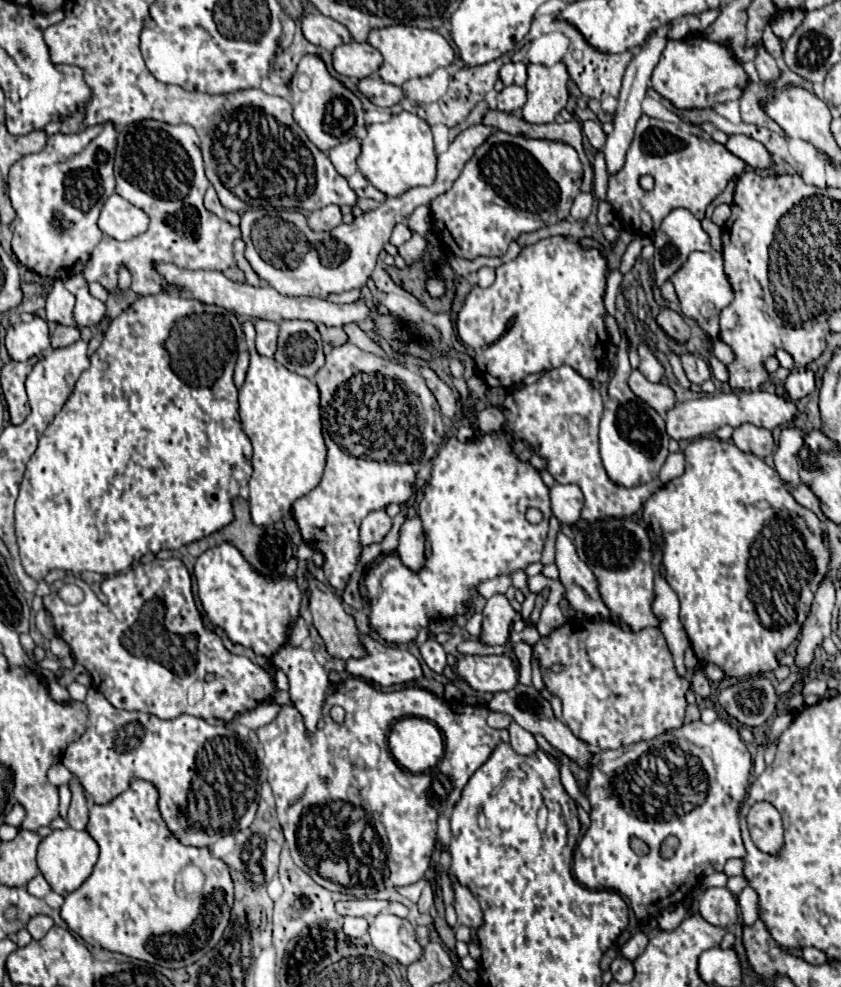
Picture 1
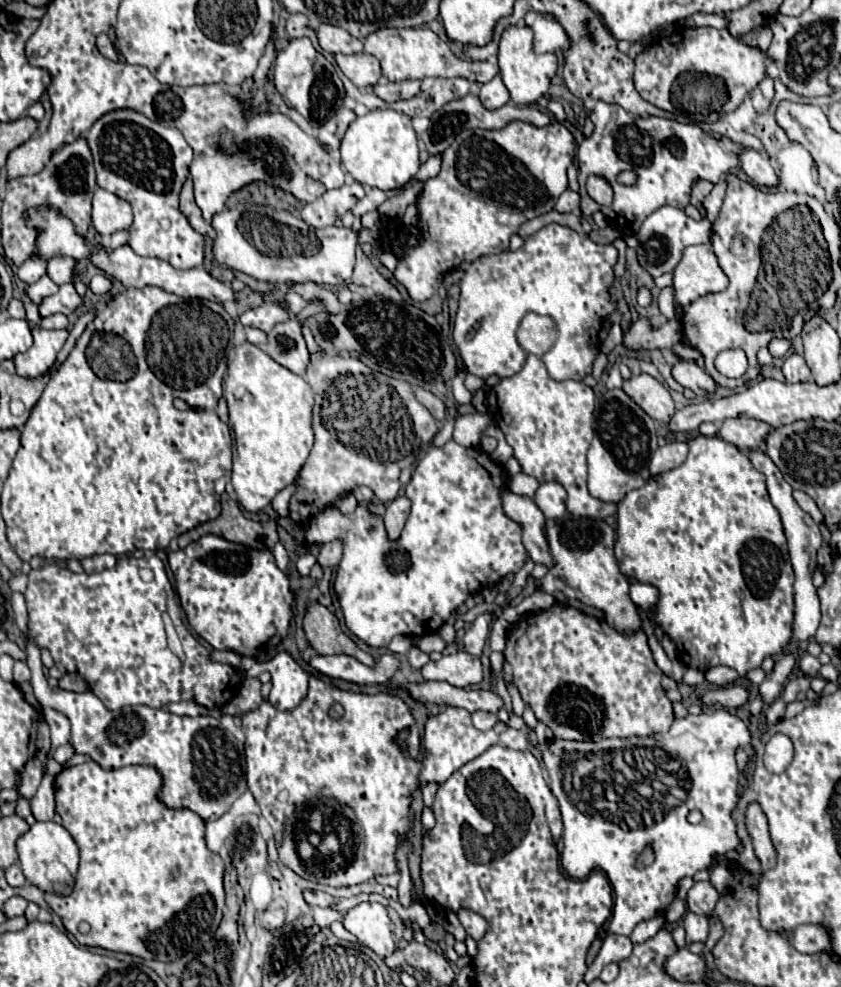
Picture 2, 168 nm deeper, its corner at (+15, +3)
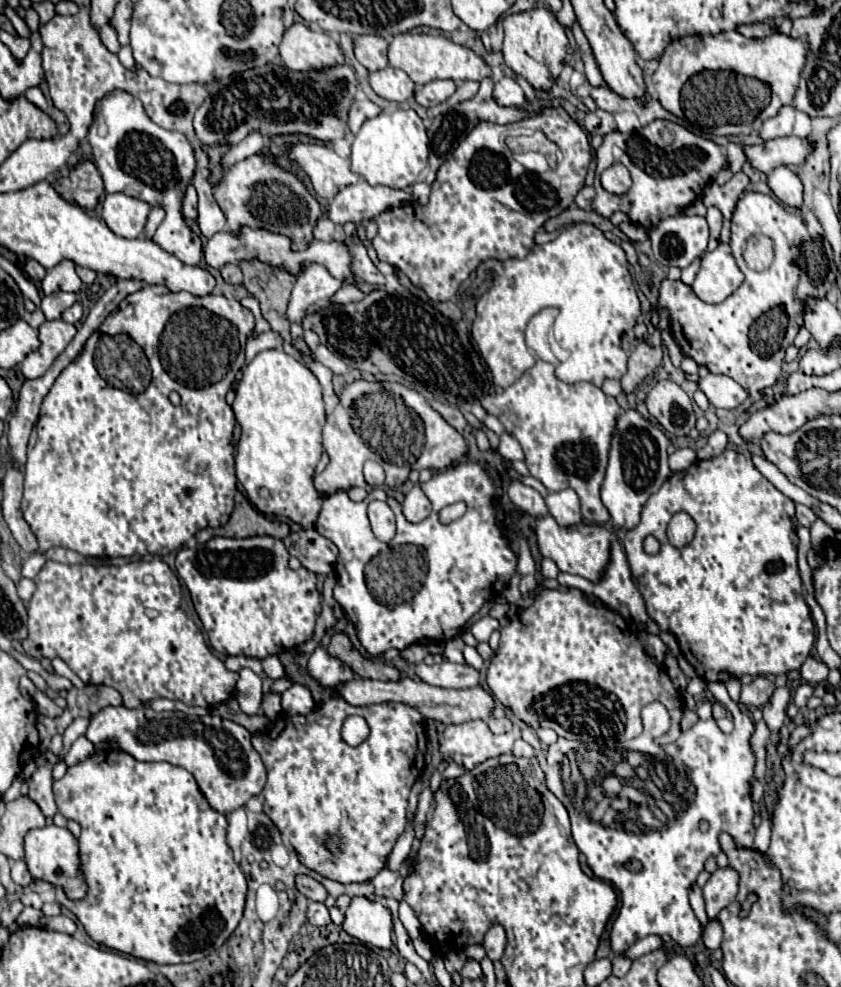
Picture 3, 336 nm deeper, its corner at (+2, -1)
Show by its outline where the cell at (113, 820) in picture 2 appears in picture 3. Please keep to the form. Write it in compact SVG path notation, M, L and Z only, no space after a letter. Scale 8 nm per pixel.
M100 751L76 765L68 767L66 775L60 781L54 781L54 797L56 797L58 811L66 819L78 821L82 827L78 845L80 845L82 871L86 875L86 883L88 883L86 899L70 901L64 895L62 887L56 887L56 901L60 905L68 907L78 917L78 921L84 925L84 929L92 937L92 941L96 941L98 945L116 949L120 953L132 955L136 959L146 959L146 961L154 961L154 963L192 963L202 957L208 957L210 953L218 951L224 945L224 941L232 935L232 931L238 927L238 923L242 919L244 899L246 899L246 877L244 877L240 865L232 859L232 851L226 845L226 825L228 825L226 817L214 809L210 809L210 805L202 797L194 777L186 769L170 765L170 763L136 761L134 757L130 757L124 751L108 751L108 753Z

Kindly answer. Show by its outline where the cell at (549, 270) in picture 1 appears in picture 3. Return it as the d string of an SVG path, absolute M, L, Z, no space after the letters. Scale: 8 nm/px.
M578 223L578 225L572 225L572 227L564 229L554 241L544 243L544 245L534 245L534 249L532 249L524 259L506 259L506 261L490 259L490 261L484 261L484 263L476 269L480 281L484 279L484 273L486 273L488 269L492 269L492 271L496 273L494 285L492 285L492 287L478 299L478 303L476 303L476 319L474 319L471 327L471 336L478 347L480 347L480 353L482 353L484 361L488 363L488 367L490 367L490 371L492 371L492 381L494 381L494 385L498 385L498 387L508 387L508 385L512 385L514 381L518 381L518 377L522 377L522 373L524 373L526 369L530 369L530 367L534 365L536 359L532 357L532 351L530 351L530 349L526 347L526 343L524 343L524 329L526 329L528 319L530 319L532 315L536 315L540 309L544 309L544 307L558 307L558 309L562 311L560 317L566 315L566 331L560 333L560 343L562 343L562 347L566 347L566 349L570 351L570 357L568 357L566 361L562 361L562 363L556 367L556 373L558 373L558 379L560 379L560 381L566 381L566 383L588 381L588 383L596 385L596 387L602 387L602 383L604 383L606 379L620 379L620 377L626 373L626 359L628 359L628 357L626 357L626 353L624 353L622 347L620 347L620 337L622 337L622 333L624 333L626 329L632 329L632 327L636 325L636 319L641 315L641 305L638 295L636 295L636 289L634 289L634 281L632 281L630 271L628 271L628 259L626 259L624 249L622 249L620 245L608 241L600 229L596 229L594 225Z

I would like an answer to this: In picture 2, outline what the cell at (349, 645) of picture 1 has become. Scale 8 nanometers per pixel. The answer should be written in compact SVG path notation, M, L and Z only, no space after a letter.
M315 603L309 605L307 615L303 619L303 627L307 633L307 639L311 643L311 647L319 653L319 655L349 655L355 657L357 661L361 661L363 665L373 667L375 659L361 651L343 631L341 625L337 621L337 617L323 605Z

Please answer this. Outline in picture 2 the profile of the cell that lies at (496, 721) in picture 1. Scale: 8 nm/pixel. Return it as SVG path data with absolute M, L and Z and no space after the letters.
M477 711L477 713L473 713L473 725L475 725L477 729L481 729L481 731L491 729L497 721L499 721L499 719L497 719L495 713L489 713L489 711Z

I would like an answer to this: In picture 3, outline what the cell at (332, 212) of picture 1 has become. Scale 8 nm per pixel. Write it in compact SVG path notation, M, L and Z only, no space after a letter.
M364 179L360 183L348 185L342 189L328 207L328 219L332 219L336 225L344 225L348 221L362 223L366 219L374 219L386 209L408 205L410 203L408 191L396 191L390 187L372 187Z

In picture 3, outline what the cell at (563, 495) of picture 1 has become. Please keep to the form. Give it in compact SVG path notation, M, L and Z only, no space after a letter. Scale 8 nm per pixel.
M562 489L558 493L550 493L546 497L546 505L550 515L558 521L558 525L576 525L582 521L578 495L572 489Z

